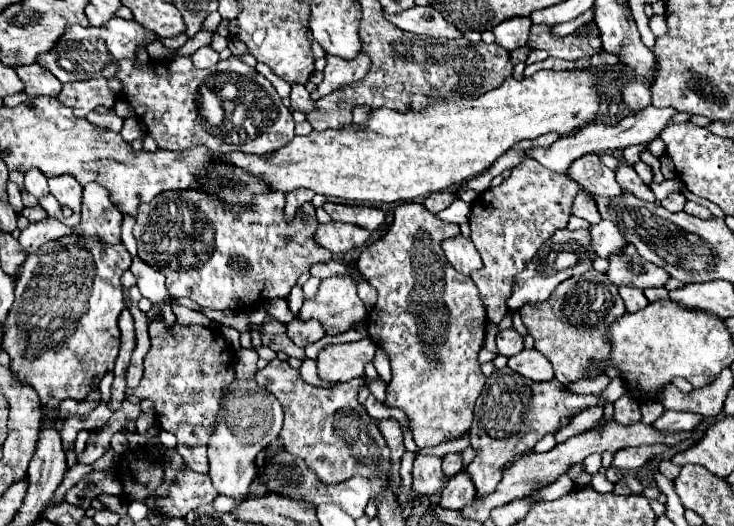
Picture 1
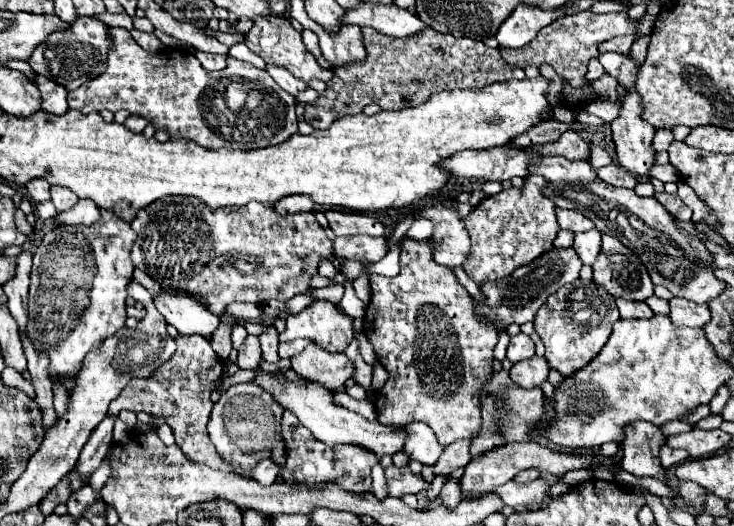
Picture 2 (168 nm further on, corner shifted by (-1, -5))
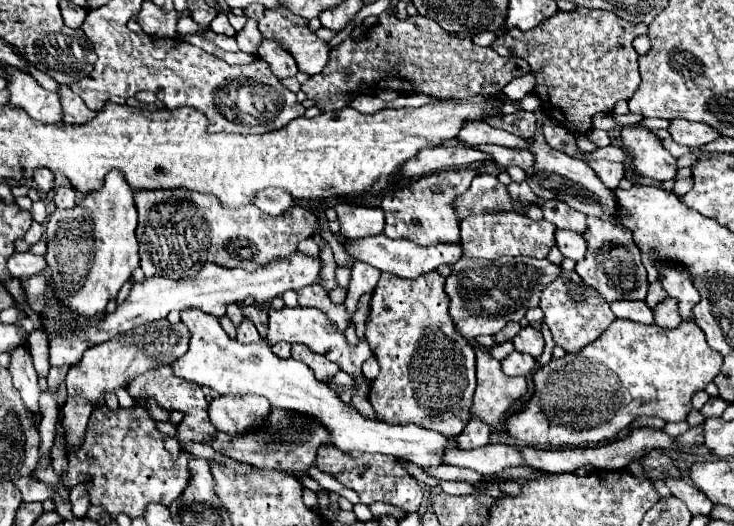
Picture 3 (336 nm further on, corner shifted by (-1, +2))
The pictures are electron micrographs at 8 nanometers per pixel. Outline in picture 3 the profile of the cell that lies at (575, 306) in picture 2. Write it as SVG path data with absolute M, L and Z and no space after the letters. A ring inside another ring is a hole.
M561 270L561 274L549 284L549 288L545 288L545 292L541 294L539 308L545 314L545 322L553 334L555 344L561 346L565 352L581 350L585 344L599 338L605 328L615 320L609 304L605 304L601 296L593 292L593 288L581 284L581 278L575 272L565 270Z

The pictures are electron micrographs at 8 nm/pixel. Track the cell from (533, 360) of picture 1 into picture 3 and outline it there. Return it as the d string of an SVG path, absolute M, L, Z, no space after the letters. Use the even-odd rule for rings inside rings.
M515 350L501 362L501 368L507 376L527 376L535 370L535 366L537 366L535 358L521 354L521 352L515 352Z

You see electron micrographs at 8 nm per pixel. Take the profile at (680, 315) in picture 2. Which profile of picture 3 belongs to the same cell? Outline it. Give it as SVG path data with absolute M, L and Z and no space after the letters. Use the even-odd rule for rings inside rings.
M673 298L659 302L653 310L653 316L655 316L655 324L665 330L677 328L681 324L681 316L677 316L677 300Z

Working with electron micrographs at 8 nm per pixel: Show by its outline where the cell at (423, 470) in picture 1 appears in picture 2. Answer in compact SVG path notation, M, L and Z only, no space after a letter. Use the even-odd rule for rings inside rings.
M455 441L445 447L439 461L431 465L435 475L451 475L457 467L465 467L469 463L469 443L471 441Z

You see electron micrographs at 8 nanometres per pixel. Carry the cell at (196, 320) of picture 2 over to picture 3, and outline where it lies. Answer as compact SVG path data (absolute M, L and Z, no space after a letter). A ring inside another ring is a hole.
M185 310L181 312L181 320L191 330L191 344L189 350L171 362L173 374L195 382L199 386L209 386L211 390L219 394L239 392L239 394L259 394L265 396L271 406L305 412L313 416L315 420L321 420L325 428L329 428L329 434L333 438L333 444L343 452L381 452L391 454L395 458L405 458L413 464L419 464L423 468L429 466L441 466L443 454L447 448L457 448L455 438L447 438L439 432L417 428L415 424L387 424L381 420L365 420L353 406L341 402L333 388L329 388L325 382L319 382L313 372L309 372L307 364L301 364L299 360L281 360L277 358L267 344L239 344L235 338L229 338L225 330L219 326L217 316L209 316L205 312L197 310Z

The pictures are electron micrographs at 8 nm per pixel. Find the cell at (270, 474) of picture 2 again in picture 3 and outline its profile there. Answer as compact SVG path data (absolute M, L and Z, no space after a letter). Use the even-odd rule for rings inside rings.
M159 366L157 370L149 370L141 376L137 376L131 384L129 384L129 394L137 396L137 392L149 392L149 396L153 396L153 400L157 400L163 408L169 410L179 410L185 414L183 422L177 426L177 434L179 434L179 442L203 442L205 436L209 436L209 432L215 432L213 424L209 422L209 414L207 414L207 400L201 392L201 386L197 384L189 384L187 380L179 380L177 376L173 376L173 372L169 372L169 366Z

